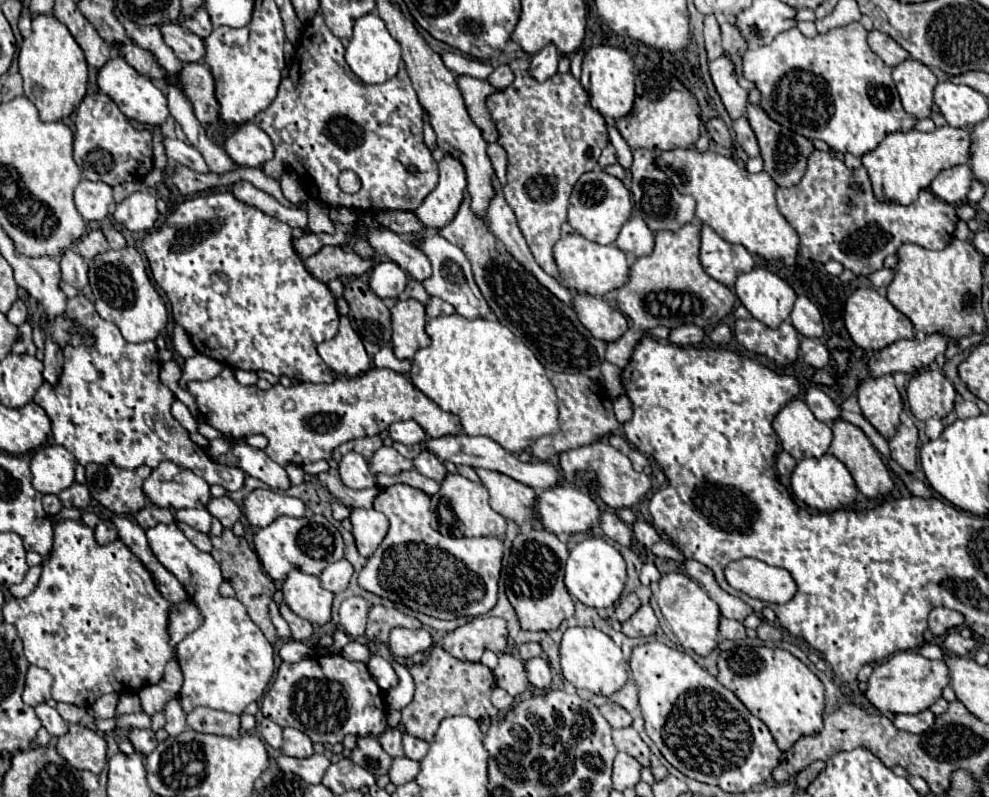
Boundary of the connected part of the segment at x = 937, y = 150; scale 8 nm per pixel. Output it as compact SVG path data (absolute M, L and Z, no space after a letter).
M941 126L933 132L893 132L873 152L865 154L861 162L869 172L877 200L909 206L941 170L967 164L971 160L971 142L969 130L953 126Z

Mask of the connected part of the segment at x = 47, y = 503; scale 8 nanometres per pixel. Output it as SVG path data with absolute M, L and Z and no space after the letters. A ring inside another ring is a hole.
M49 494L49 496L43 496L43 508L45 508L45 512L49 516L55 516L55 514L59 514L63 510L63 504L55 494Z

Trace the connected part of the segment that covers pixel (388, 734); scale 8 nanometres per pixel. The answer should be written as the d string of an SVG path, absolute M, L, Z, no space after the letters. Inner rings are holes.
M387 728L381 736L379 736L379 742L383 746L383 750L389 754L389 756L403 756L403 746L401 746L401 738L403 738L403 732L399 728Z

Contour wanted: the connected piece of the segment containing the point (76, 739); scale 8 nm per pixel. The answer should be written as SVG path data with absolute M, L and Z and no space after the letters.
M69 724L69 732L57 740L57 752L71 766L77 766L77 770L91 770L93 774L99 774L107 764L107 756L105 756L107 754L107 742L103 740L103 736L99 736L97 732L81 726L81 724Z

